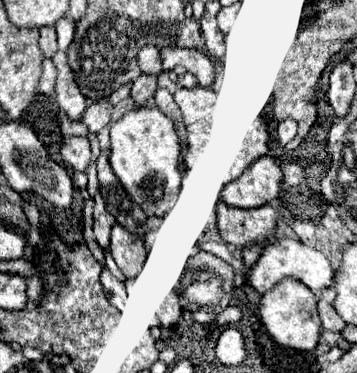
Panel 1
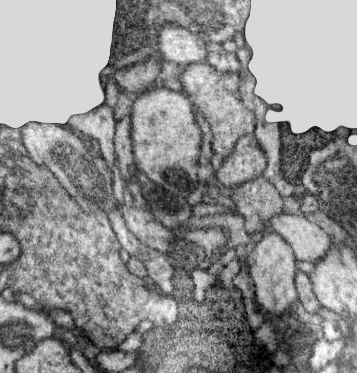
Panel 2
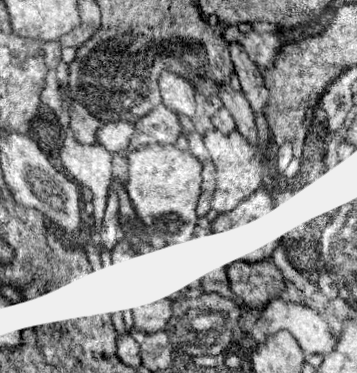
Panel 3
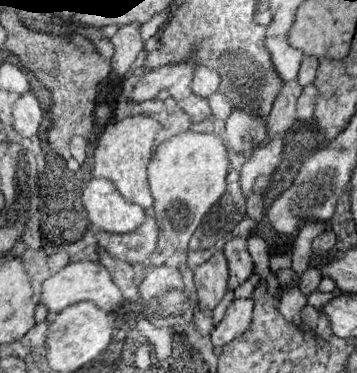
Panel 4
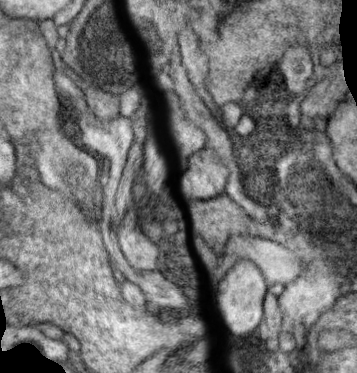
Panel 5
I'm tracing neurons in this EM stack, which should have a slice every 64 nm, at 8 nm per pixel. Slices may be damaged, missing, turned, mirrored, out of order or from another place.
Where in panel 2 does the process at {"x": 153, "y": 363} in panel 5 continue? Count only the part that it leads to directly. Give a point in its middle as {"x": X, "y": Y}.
{"x": 134, "y": 342}

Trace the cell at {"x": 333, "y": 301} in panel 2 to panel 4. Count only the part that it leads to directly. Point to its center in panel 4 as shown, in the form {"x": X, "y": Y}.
{"x": 1, "y": 304}

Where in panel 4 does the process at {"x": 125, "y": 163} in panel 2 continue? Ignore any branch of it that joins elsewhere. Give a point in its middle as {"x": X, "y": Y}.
{"x": 240, "y": 264}

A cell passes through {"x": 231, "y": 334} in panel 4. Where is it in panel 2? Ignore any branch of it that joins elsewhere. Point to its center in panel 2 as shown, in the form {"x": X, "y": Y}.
{"x": 136, "y": 267}

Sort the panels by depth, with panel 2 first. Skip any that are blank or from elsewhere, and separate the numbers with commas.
2, 5, 3, 1, 4

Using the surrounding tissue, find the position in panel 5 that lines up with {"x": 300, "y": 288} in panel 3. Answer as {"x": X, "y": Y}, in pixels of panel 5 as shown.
{"x": 259, "y": 222}

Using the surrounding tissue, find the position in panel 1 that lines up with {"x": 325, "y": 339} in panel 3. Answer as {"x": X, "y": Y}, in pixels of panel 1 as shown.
{"x": 336, "y": 276}

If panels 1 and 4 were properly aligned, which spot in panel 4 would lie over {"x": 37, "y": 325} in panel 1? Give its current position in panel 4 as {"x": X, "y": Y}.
{"x": 323, "y": 352}

